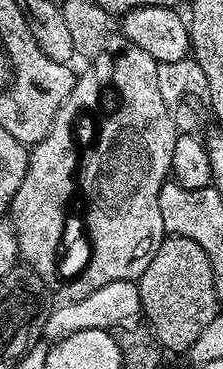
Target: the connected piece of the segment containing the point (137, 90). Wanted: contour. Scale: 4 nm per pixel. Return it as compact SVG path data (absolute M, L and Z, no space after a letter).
M132 43L126 44L126 49L113 57L111 85L114 90L117 88L117 110L102 123L97 142L86 153L84 150L79 161L79 193L85 196L85 229L89 232L89 249L93 254L85 270L66 287L69 301L87 299L91 291L99 291L99 287L107 287L107 283L136 282L143 271L147 271L147 263L151 263L167 236L163 213L159 211L159 195L171 177L179 126L159 91L158 72L159 62Z

